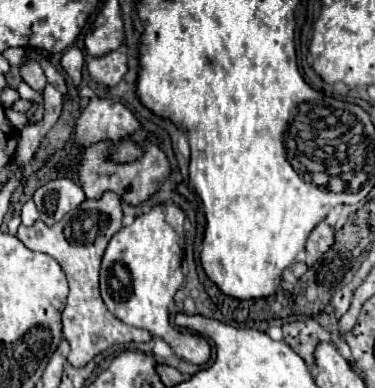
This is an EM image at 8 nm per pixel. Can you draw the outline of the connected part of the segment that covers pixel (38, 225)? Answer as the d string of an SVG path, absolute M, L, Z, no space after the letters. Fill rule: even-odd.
M109 192L103 194L99 200L85 200L77 210L67 214L61 222L55 226L45 226L41 220L35 222L35 226L19 226L17 236L21 242L31 248L39 250L43 254L49 254L59 262L63 268L67 280L69 280L69 296L67 296L67 306L63 310L63 338L69 342L71 352L69 352L69 362L75 368L87 366L99 352L107 350L109 346L115 344L125 344L125 342L149 342L153 336L147 330L133 328L117 320L107 306L101 300L99 294L99 266L101 258L105 252L105 246L113 238L115 232L121 230L121 200L117 194Z

